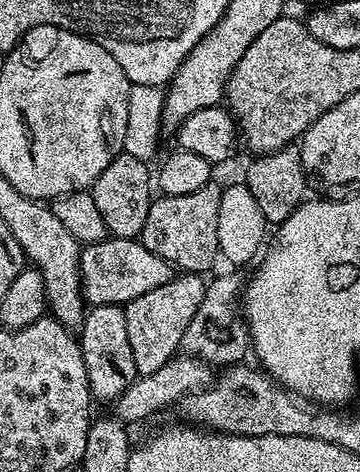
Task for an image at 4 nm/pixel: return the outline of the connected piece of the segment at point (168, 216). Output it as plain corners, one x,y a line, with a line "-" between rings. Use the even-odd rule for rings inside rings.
211,181
208,185
204,185
201,189
195,189
192,193
183,193
181,197
172,197
171,195
162,195
155,198
148,209
148,221
144,221
144,229
140,236
140,242
146,246
149,251
156,253
156,257
164,257
164,261
168,261
170,266
182,273
206,273
206,270
213,265
214,262
219,262
220,252
218,250
218,238
216,237
216,224
220,217
220,197
223,188
217,186
217,182

